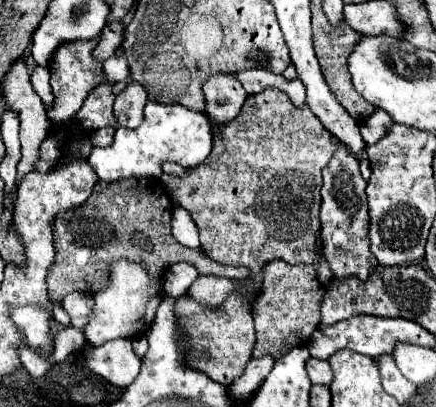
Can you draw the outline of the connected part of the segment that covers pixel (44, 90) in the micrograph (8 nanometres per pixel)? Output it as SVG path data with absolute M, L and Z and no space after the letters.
M35 67L35 71L33 71L33 89L41 97L45 107L49 107L51 101L53 101L53 93L51 93L50 71L48 68Z

